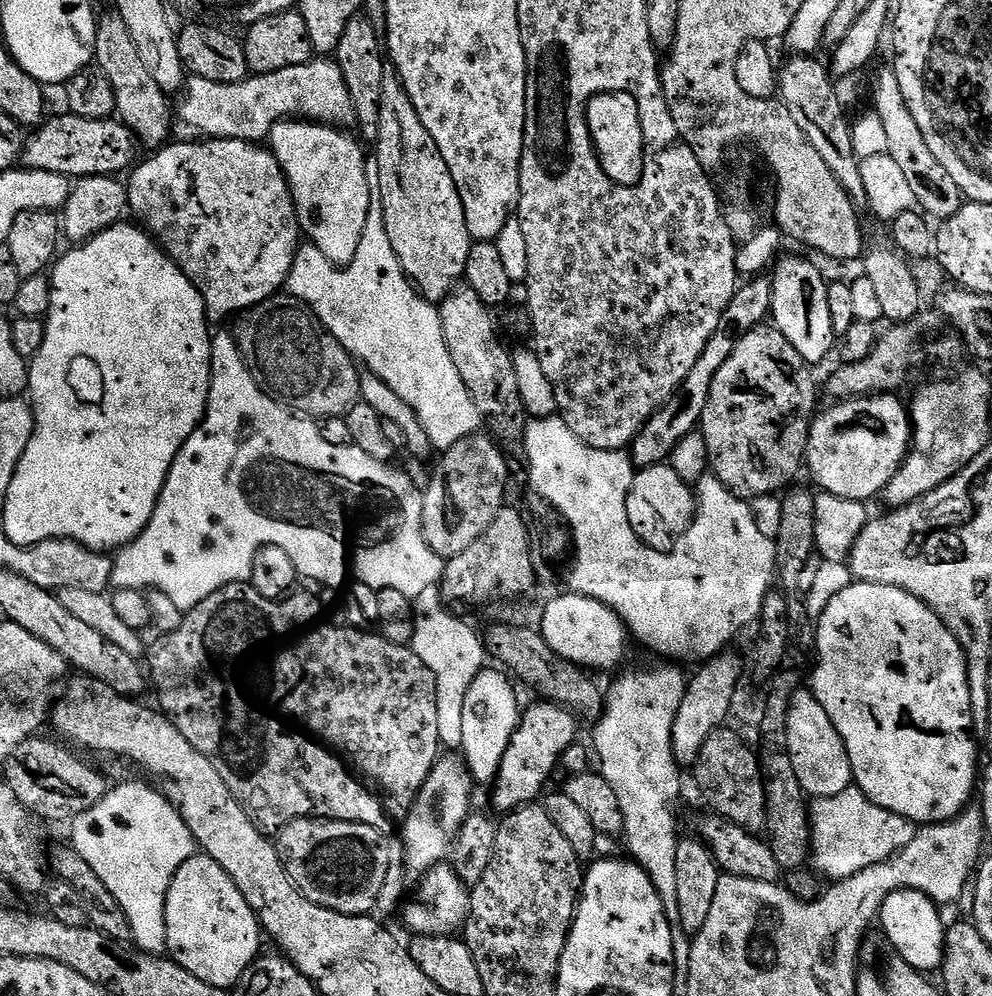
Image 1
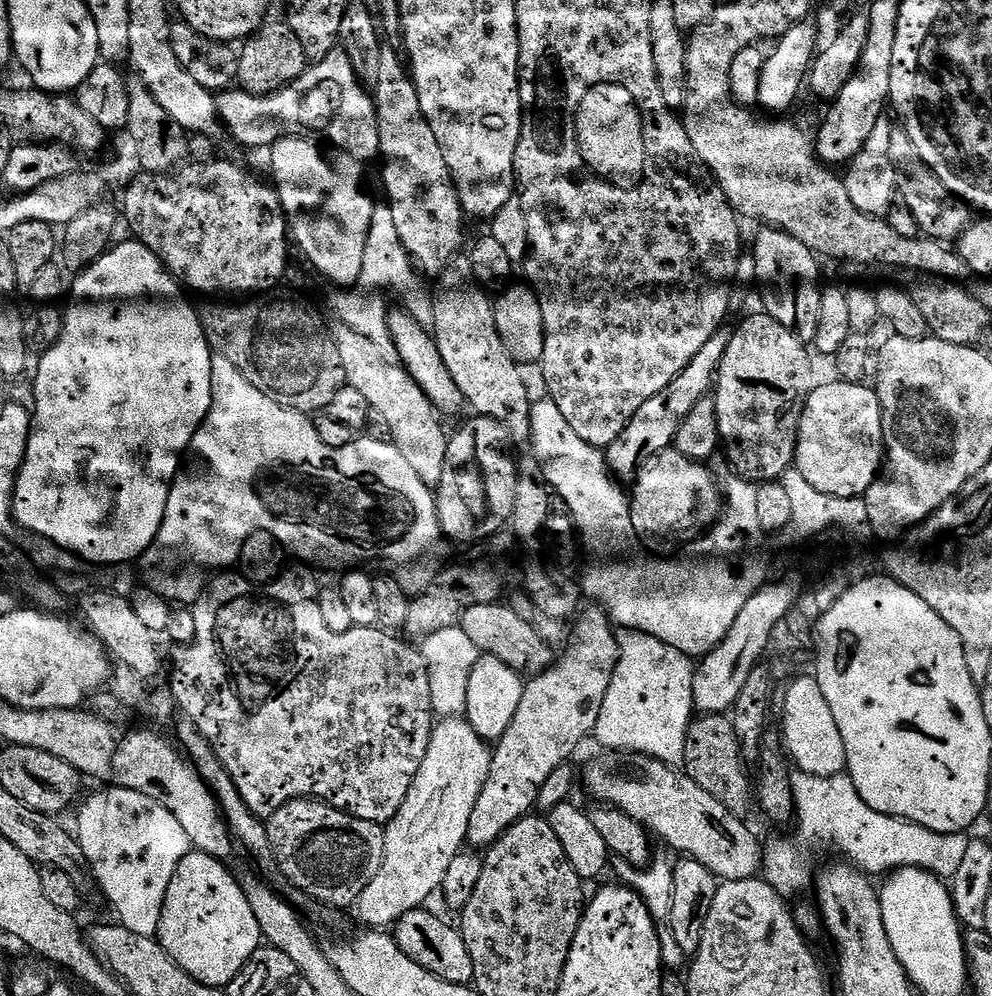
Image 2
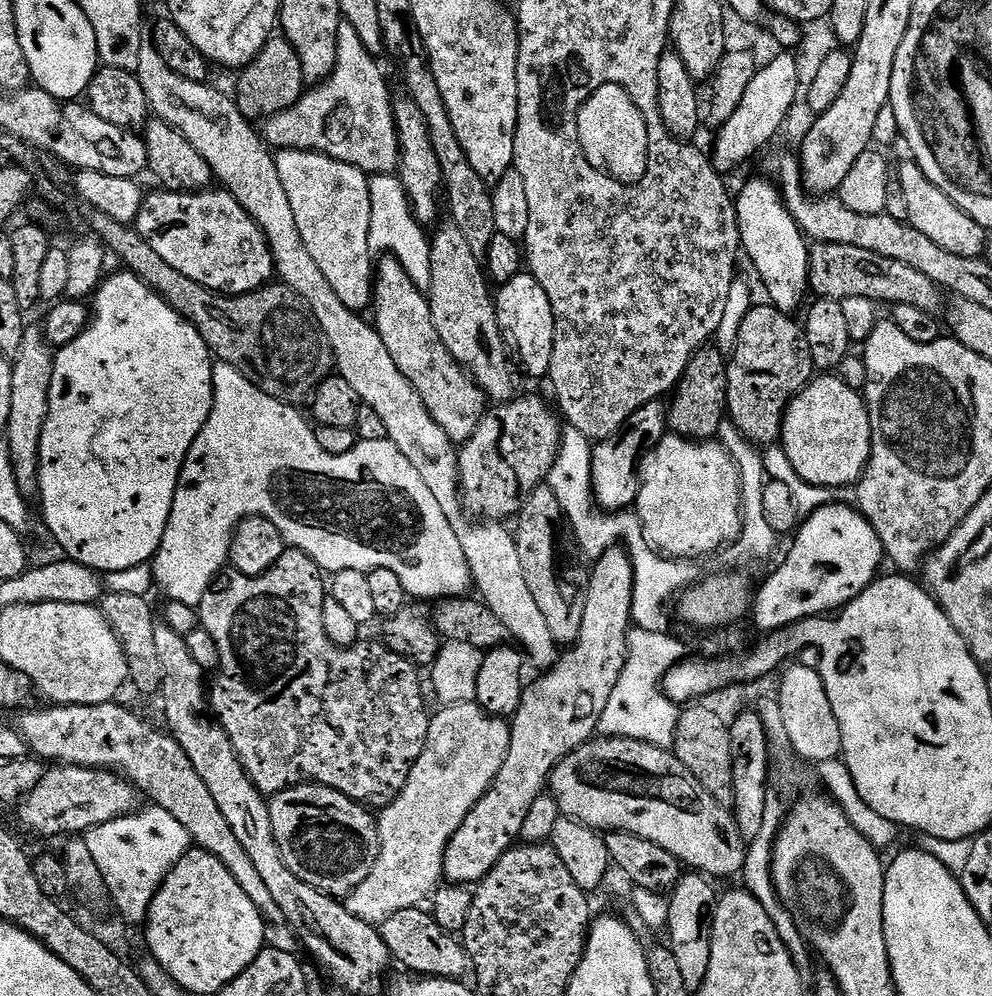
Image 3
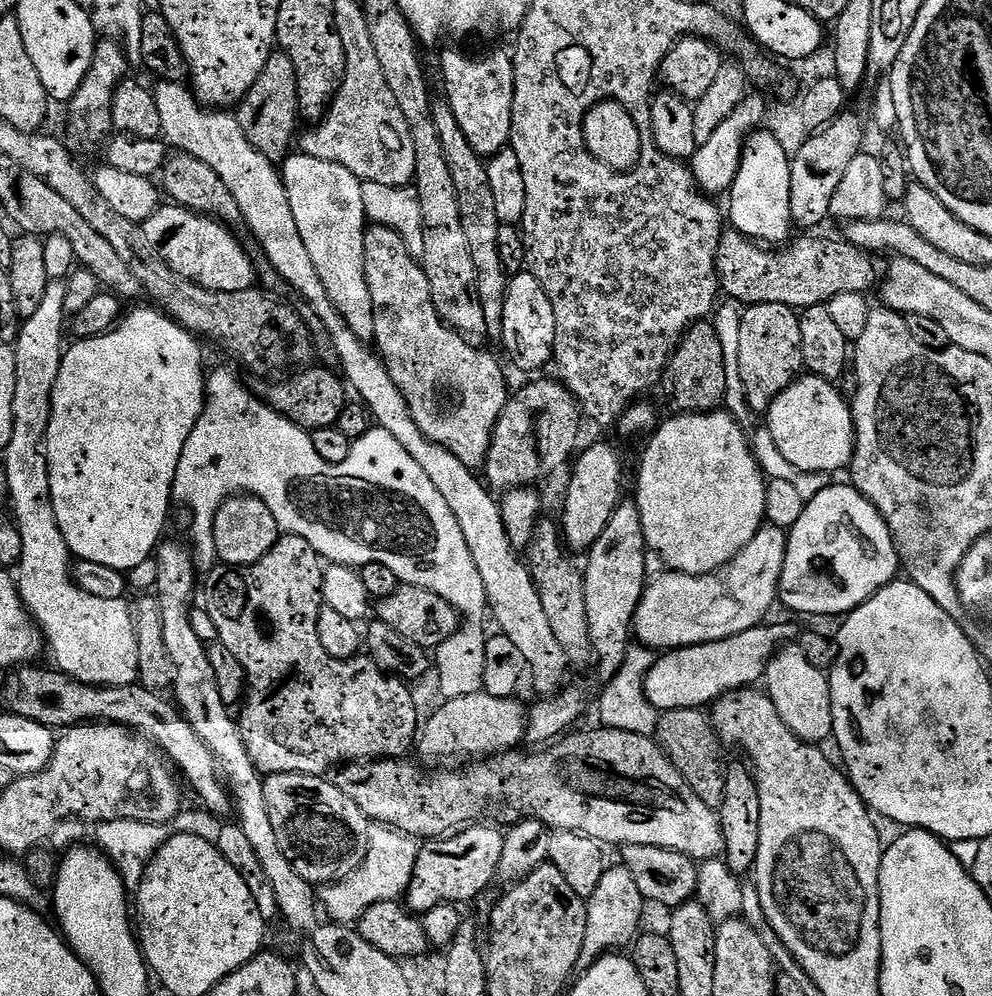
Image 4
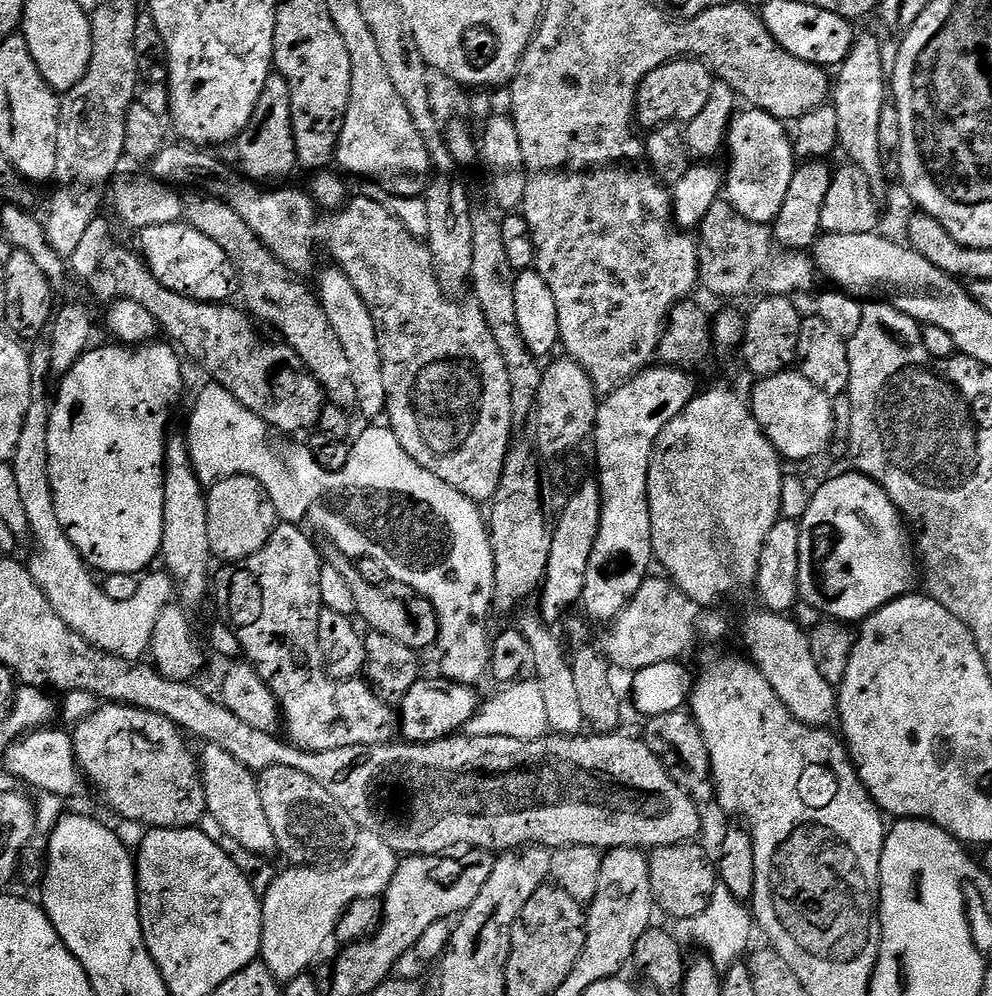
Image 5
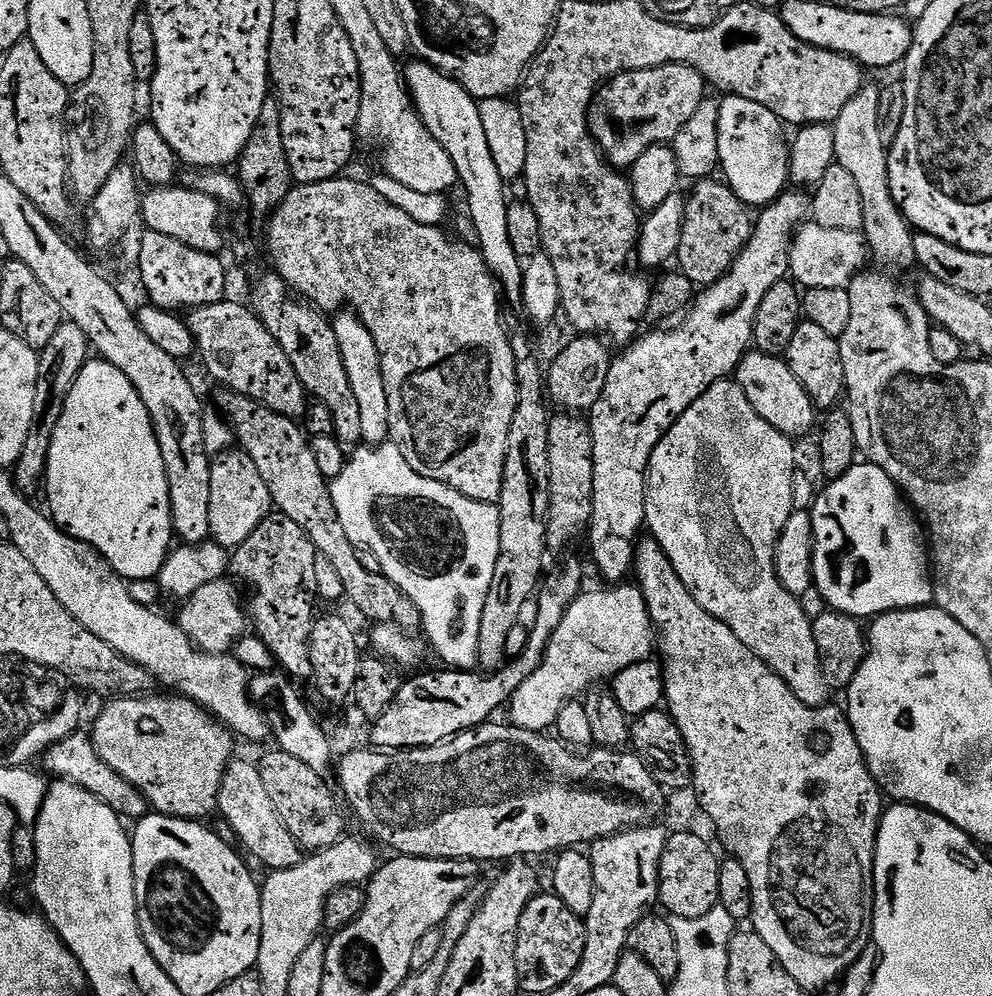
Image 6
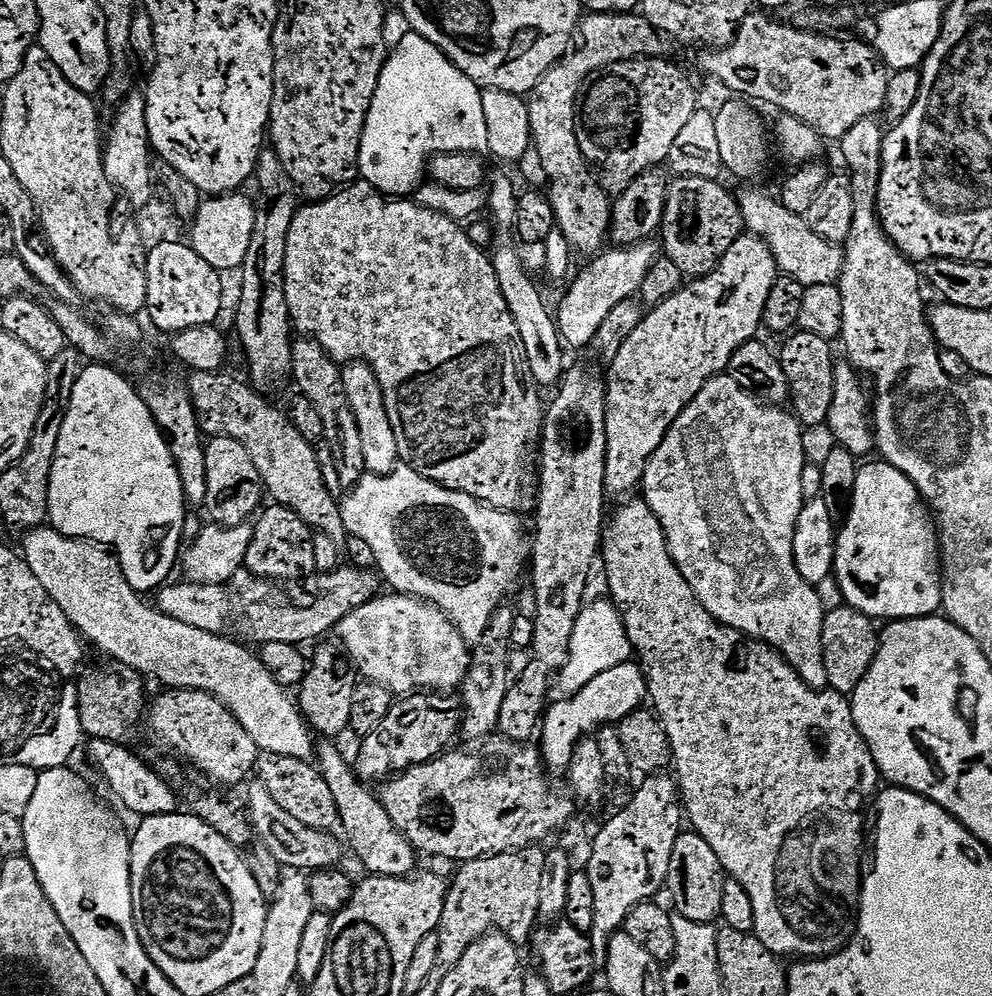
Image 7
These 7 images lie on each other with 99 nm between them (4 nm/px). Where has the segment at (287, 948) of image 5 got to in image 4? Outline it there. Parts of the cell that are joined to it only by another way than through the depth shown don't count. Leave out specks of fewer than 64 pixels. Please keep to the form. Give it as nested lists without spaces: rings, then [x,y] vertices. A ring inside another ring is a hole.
[[[379,822],[369,823],[368,853],[362,866],[358,866],[354,874],[342,878],[337,884],[325,884],[319,889],[318,900],[323,911],[335,923],[352,926],[370,906],[378,902],[400,900],[408,891],[410,878],[414,874],[416,855],[420,850],[421,845],[405,832],[398,832]]]

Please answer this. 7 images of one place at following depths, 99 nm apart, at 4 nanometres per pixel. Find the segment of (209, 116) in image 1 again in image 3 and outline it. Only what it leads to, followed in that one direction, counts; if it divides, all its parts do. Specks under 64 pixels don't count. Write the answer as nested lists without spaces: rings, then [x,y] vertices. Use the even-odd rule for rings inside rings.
[[[341,22],[336,37],[338,58],[334,70],[328,75],[327,80],[305,91],[300,101],[290,110],[277,116],[267,117],[263,121],[264,142],[273,150],[297,148],[300,152],[321,152],[324,156],[334,158],[338,162],[346,162],[362,170],[369,177],[393,175],[400,167],[400,143],[392,109],[394,93],[388,89],[388,80],[380,69],[381,61],[370,55],[366,46],[362,46],[354,26]]]

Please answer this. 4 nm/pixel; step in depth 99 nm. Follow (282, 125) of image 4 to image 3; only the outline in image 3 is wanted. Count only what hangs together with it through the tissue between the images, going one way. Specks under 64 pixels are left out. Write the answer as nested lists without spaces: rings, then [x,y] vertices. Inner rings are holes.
[[[280,34],[273,35],[237,76],[240,77],[236,80],[234,91],[236,105],[240,113],[253,122],[290,110],[306,91],[302,62],[298,62],[294,46],[290,46],[290,42]]]

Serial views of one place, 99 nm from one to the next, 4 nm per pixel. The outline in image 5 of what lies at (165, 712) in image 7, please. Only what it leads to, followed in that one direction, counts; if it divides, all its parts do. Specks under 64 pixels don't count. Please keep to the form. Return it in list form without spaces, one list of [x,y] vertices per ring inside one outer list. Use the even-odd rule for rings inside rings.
[[[115,702],[105,703],[103,706],[97,707],[94,714],[90,714],[83,720],[81,724],[75,725],[74,731],[71,733],[72,741],[76,747],[76,761],[80,763],[80,770],[85,777],[108,799],[108,804],[117,812],[120,820],[136,820],[138,823],[153,828],[191,828],[199,825],[200,819],[205,819],[208,807],[206,806],[206,790],[202,778],[198,775],[198,756],[195,751],[188,749],[185,733],[176,727],[174,722],[170,722],[170,718],[166,718],[162,714],[154,714],[150,710],[142,710],[141,708],[131,708],[128,704],[117,704]]]

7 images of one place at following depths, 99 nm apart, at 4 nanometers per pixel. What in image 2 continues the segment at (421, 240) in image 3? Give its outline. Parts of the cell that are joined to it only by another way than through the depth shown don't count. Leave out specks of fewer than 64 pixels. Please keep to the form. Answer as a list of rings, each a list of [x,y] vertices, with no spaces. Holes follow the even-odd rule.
[[[377,203],[368,235],[366,258],[360,275],[359,287],[361,289],[397,288],[398,291],[405,292],[404,300],[408,303],[405,304],[406,310],[418,323],[427,325],[432,318],[432,296],[429,289],[428,292],[424,289],[423,282],[425,283],[421,273],[412,263],[412,257],[402,246],[402,238],[398,238],[398,229],[394,226],[394,214],[388,208],[387,203]]]

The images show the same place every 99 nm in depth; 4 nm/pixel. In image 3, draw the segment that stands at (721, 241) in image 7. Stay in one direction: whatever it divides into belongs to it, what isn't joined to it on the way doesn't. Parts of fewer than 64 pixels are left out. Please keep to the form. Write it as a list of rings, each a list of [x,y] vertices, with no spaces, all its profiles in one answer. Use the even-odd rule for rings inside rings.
[[[838,242],[813,243],[808,250],[807,287],[813,297],[822,300],[846,298],[870,298],[877,306],[918,306],[918,310],[939,313],[942,289],[930,282],[926,274],[898,262],[898,258],[885,258],[874,250],[862,250],[858,246],[838,246]]]

